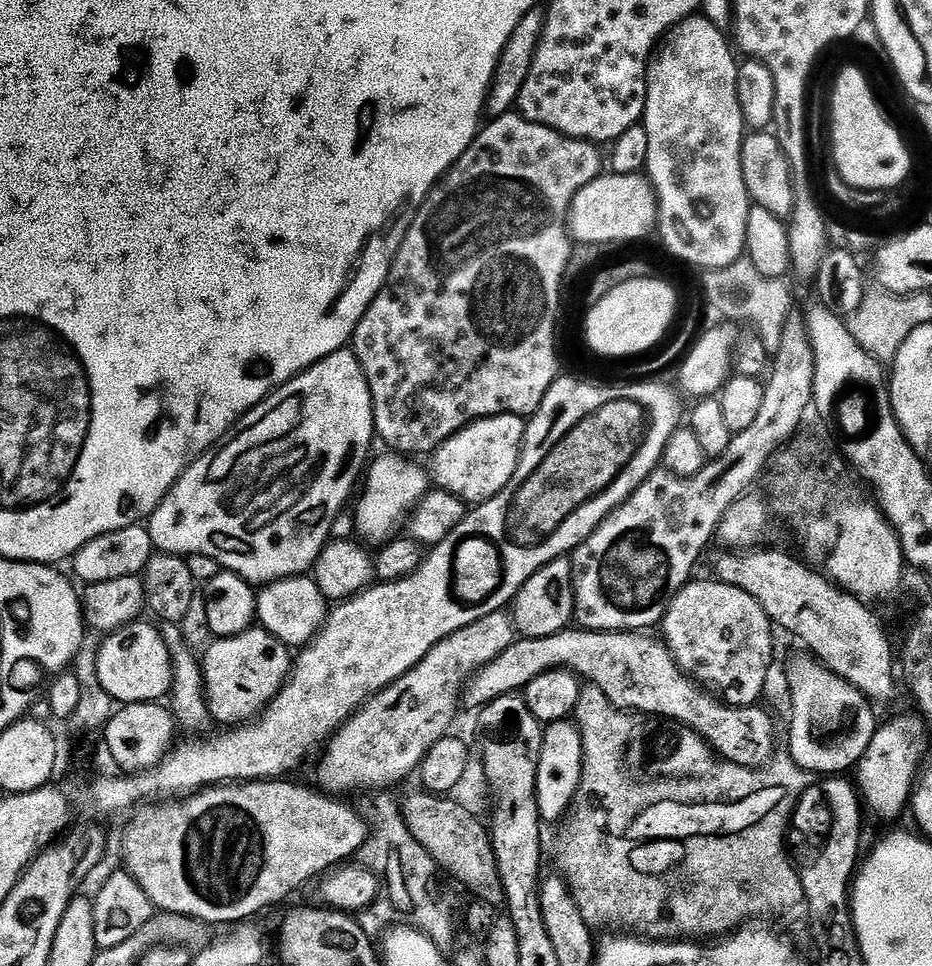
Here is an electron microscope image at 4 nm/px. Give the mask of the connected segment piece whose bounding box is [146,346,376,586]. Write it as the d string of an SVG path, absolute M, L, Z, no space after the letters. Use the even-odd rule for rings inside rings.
M351 347L339 348L334 354L322 358L317 364L301 372L299 376L293 376L287 384L279 385L265 400L249 410L241 420L236 421L232 429L216 445L209 448L207 452L203 452L180 475L180 479L176 481L176 487L168 493L168 498L153 510L147 521L146 527L152 539L153 549L171 552L185 558L194 554L210 554L210 558L217 560L221 569L236 572L253 586L267 586L276 580L286 580L289 576L305 575L315 565L325 544L329 543L334 518L338 513L345 511L347 504L344 503L347 502L356 479L358 484L365 471L366 461L369 459L368 447L371 446L372 440L374 444L375 430L370 386L366 382L362 366Z

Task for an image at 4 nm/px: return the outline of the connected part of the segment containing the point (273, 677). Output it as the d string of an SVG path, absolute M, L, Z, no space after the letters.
M259 626L247 628L237 636L213 639L202 656L209 717L220 726L235 726L259 716L289 678L294 656L288 652L289 645Z

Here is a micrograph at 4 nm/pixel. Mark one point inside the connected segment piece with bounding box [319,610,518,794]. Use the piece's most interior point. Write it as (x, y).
(385, 741)

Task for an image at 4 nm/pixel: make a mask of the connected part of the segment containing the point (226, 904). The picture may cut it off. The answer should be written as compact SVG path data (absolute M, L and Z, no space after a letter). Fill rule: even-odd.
M232 802L212 804L192 820L178 852L182 852L182 876L186 886L194 898L200 900L200 908L204 906L212 912L224 912L244 902L260 882L268 864L268 844L260 822L250 810Z

